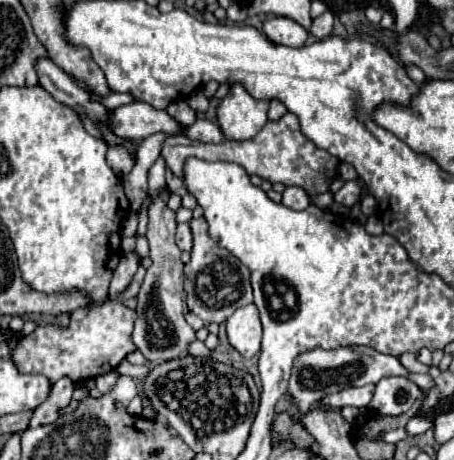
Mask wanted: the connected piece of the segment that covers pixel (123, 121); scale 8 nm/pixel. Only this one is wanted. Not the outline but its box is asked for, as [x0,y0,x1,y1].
[111,102,185,142]

